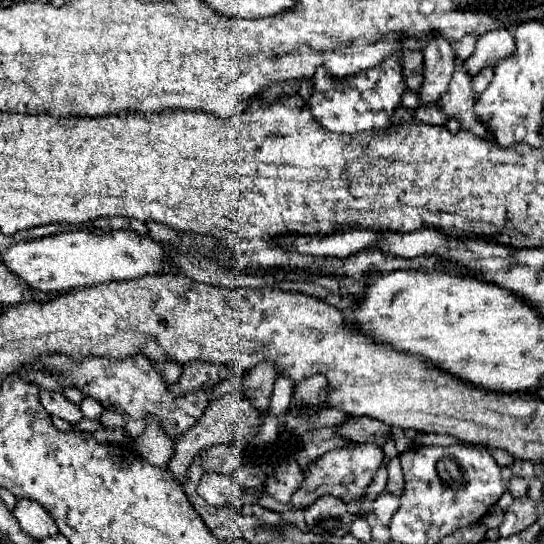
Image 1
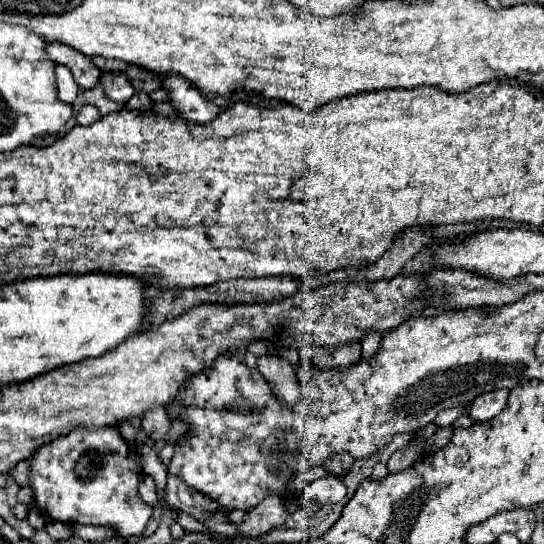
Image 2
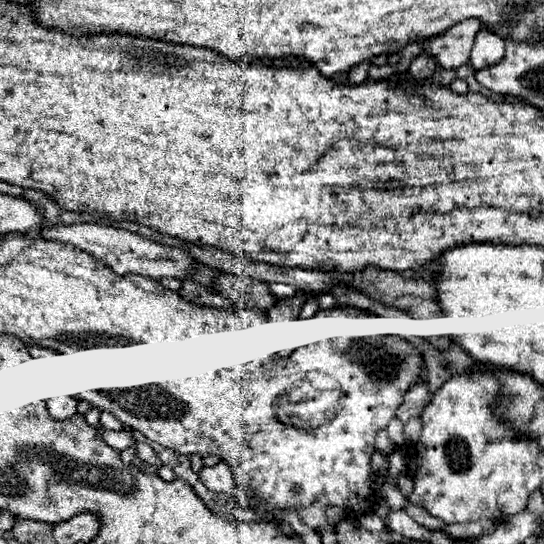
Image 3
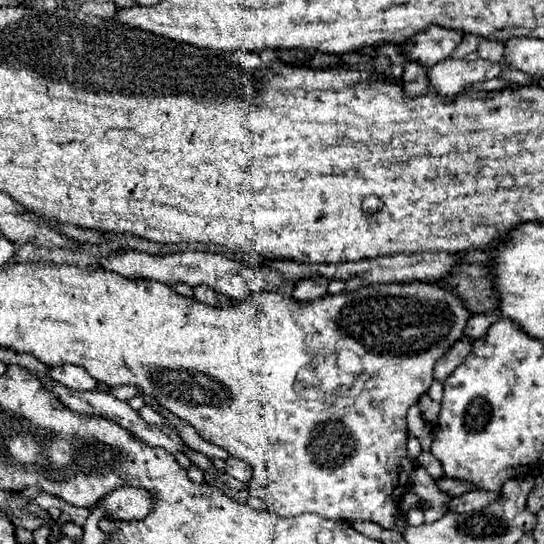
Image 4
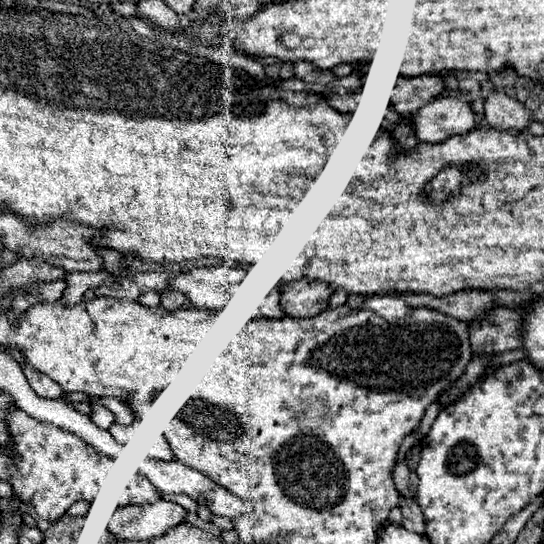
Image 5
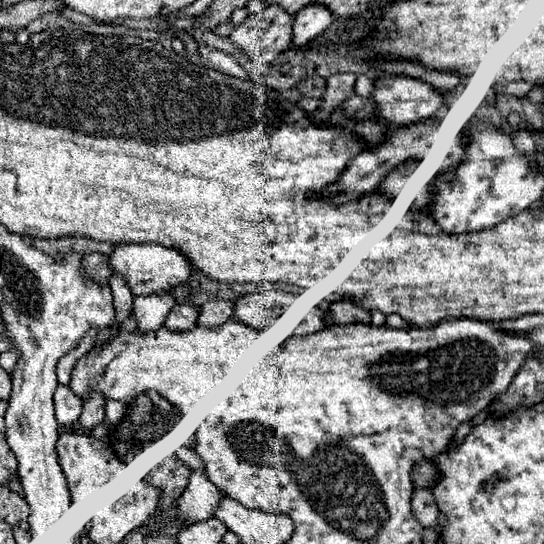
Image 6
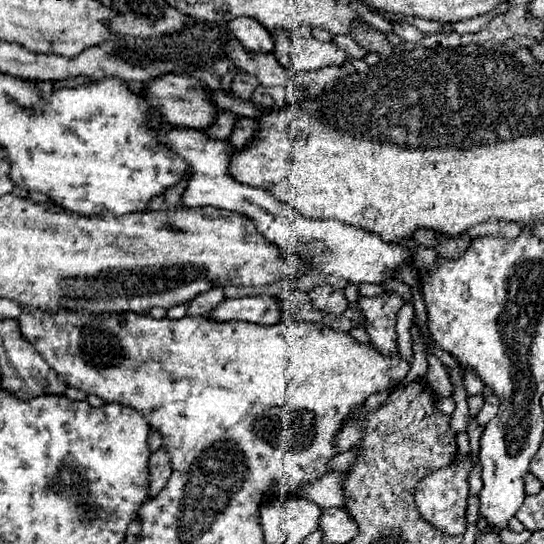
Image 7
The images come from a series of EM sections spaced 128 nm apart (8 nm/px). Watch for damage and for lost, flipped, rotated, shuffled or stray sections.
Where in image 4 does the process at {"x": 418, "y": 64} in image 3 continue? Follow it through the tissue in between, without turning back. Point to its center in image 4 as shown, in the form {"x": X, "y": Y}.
{"x": 416, "y": 81}

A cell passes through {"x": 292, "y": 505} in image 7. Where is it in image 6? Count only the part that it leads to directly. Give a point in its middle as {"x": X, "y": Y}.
{"x": 263, "y": 531}

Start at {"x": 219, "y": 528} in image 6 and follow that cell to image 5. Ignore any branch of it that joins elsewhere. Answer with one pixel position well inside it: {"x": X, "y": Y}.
{"x": 130, "y": 522}

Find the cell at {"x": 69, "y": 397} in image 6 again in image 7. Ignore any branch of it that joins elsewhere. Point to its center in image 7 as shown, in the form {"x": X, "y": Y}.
{"x": 487, "y": 411}

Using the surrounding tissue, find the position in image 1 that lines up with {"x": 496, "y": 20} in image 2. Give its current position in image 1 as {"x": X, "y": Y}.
{"x": 47, "y": 20}

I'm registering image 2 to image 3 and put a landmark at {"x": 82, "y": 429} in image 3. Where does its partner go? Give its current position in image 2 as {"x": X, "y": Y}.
{"x": 467, "y": 430}

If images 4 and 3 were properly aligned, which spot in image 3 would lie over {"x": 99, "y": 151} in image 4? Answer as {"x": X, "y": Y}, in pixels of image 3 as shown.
{"x": 93, "y": 137}

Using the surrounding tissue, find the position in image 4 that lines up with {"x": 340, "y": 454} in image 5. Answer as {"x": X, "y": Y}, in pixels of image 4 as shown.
{"x": 360, "y": 418}

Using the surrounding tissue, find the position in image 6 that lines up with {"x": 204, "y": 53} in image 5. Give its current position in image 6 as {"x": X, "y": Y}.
{"x": 236, "y": 73}

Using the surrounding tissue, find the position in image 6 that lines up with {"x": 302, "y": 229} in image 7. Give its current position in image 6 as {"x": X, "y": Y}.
{"x": 251, "y": 226}

